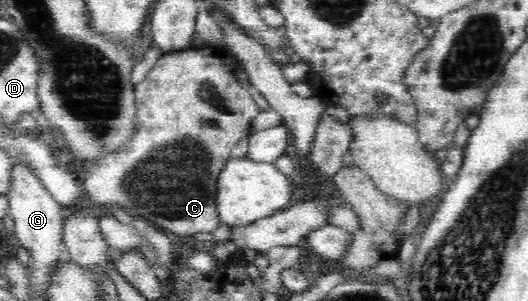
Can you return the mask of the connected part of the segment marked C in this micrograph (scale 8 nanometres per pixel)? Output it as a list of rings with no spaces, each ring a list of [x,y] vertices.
[[[195,46],[190,49],[182,49],[164,53],[158,62],[154,64],[154,68],[148,72],[143,81],[137,84],[135,90],[136,111],[136,134],[130,142],[126,142],[126,146],[116,148],[104,156],[100,156],[96,160],[90,162],[89,166],[79,172],[82,190],[87,194],[88,198],[99,204],[101,207],[122,208],[128,210],[133,218],[144,218],[152,222],[158,229],[169,230],[174,235],[190,238],[198,233],[213,233],[218,226],[221,225],[219,212],[217,211],[217,182],[231,158],[232,149],[239,143],[239,140],[248,137],[252,128],[254,118],[260,114],[260,108],[255,104],[252,94],[245,90],[240,82],[236,70],[239,68],[239,59],[231,56],[229,51],[222,47]]]

